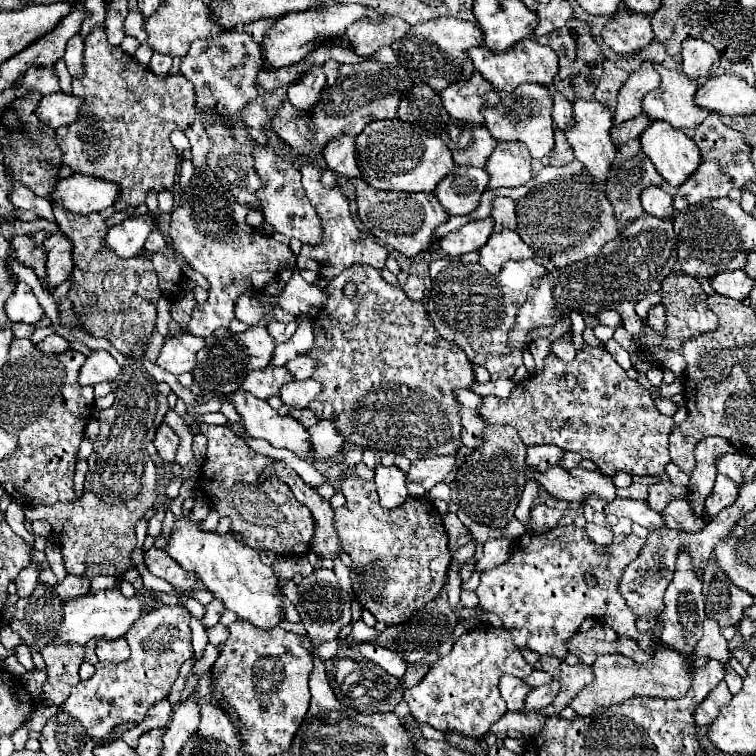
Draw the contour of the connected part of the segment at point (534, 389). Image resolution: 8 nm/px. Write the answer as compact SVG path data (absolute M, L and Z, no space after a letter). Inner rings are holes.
M585 346L569 364L549 354L541 374L519 382L507 400L485 396L479 414L489 424L515 426L525 446L553 444L577 452L593 460L607 476L619 470L633 476L663 476L665 466L671 462L667 442L675 426L673 418L661 414L647 388L629 380L625 370L603 348ZM567 374L577 378L573 390L565 384Z

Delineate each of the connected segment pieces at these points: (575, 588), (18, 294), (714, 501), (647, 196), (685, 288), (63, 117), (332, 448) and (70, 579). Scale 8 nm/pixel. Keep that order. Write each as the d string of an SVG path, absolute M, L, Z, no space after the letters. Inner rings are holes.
M575 524L557 526L557 528L541 532L541 534L525 534L515 542L513 554L507 562L481 572L481 584L477 588L479 606L485 612L493 612L503 620L503 628L511 634L513 644L519 650L527 648L541 656L547 654L547 656L565 658L567 656L565 640L579 630L581 622L587 616L593 616L593 618L599 618L609 628L613 628L619 636L633 638L643 648L643 652L649 652L651 656L655 656L657 648L669 648L669 646L661 644L653 636L653 630L639 632L635 628L633 610L629 608L629 604L625 604L625 598L621 596L621 592L617 592L617 584L621 582L621 572L625 572L625 566L637 558L643 544L645 544L645 540L641 540L637 534L629 534L621 544L611 544L609 548L597 548L597 544L593 544L585 536L585 528L577 528ZM587 572L597 576L597 586L593 586L593 588L585 586L583 576Z
M17 282L15 292L9 296L5 304L5 312L11 322L37 324L41 318L45 318L45 310L41 308L33 290L25 282Z
M717 474L715 486L713 486L711 494L709 494L707 500L705 500L705 512L707 512L709 516L717 516L717 512L721 512L723 508L735 504L737 494L739 494L737 484L735 484L733 480L729 480L727 476Z
M651 186L645 192L641 192L641 206L645 208L647 214L657 218L673 218L673 210L675 210L673 198L657 186Z
M673 270L661 284L661 304L665 304L665 312L667 312L667 320L665 320L665 334L661 332L653 332L653 328L649 328L647 320L643 320L643 328L641 328L641 336L635 336L633 342L639 346L639 350L643 352L643 348L663 348L663 350L679 350L681 344L685 340L693 340L705 332L713 332L713 328L717 328L717 318L715 314L707 308L707 294L703 292L699 280L683 270Z
M53 92L45 96L37 108L39 118L51 128L59 128L65 124L73 124L81 118L81 98L65 92Z
M319 420L313 428L309 428L309 436L313 444L313 456L317 460L333 458L341 450L345 440L329 420Z
M65 576L65 580L57 582L53 590L63 602L69 602L69 600L85 596L89 592L89 580L79 578L79 576Z

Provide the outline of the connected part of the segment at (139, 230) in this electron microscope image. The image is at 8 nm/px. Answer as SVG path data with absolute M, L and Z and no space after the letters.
M151 214L129 216L121 224L113 226L107 234L107 246L119 256L137 256L151 230L155 228L155 218Z

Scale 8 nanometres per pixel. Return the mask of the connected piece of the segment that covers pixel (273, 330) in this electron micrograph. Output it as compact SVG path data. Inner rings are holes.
M303 314L297 316L297 318L295 318L293 322L289 322L289 324L283 324L283 322L277 322L277 320L271 320L269 326L267 326L267 330L269 330L269 334L271 334L277 342L287 342L287 340L293 336L293 332L297 330L301 318L303 318Z

